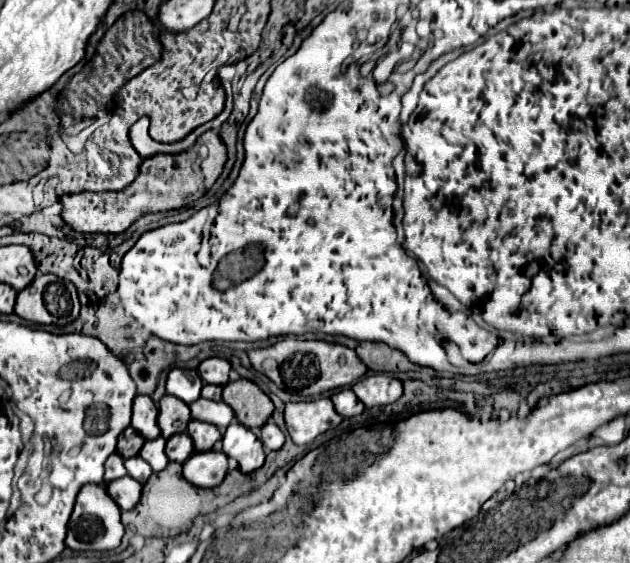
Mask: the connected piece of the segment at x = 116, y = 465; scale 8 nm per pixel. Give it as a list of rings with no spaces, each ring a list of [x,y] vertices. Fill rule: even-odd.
[[[112,453],[106,461],[106,473],[104,473],[104,483],[110,483],[114,479],[120,479],[126,475],[126,467],[124,467],[124,459],[118,453]]]

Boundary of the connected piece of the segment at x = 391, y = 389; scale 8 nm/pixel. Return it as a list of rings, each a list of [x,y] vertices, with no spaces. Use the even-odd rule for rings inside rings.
[[[376,373],[376,375],[364,377],[358,383],[354,383],[352,391],[370,409],[370,407],[388,405],[388,403],[394,403],[396,399],[400,399],[402,381],[382,375],[382,373]]]

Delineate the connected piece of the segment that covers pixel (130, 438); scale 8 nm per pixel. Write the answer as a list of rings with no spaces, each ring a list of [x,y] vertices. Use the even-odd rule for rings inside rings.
[[[128,427],[128,429],[124,429],[124,433],[118,437],[118,453],[120,453],[124,459],[136,457],[136,455],[140,453],[144,441],[146,441],[146,439],[144,439],[136,429]]]

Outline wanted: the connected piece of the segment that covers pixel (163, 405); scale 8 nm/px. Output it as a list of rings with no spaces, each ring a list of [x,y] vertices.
[[[164,395],[160,399],[158,409],[160,409],[158,425],[160,425],[164,439],[172,437],[174,433],[186,431],[186,425],[190,421],[190,409],[184,401],[180,401],[178,397],[172,397],[172,395]]]

